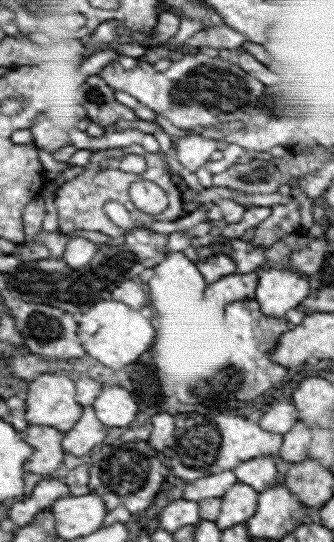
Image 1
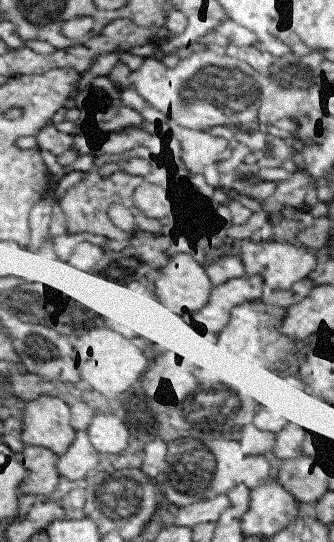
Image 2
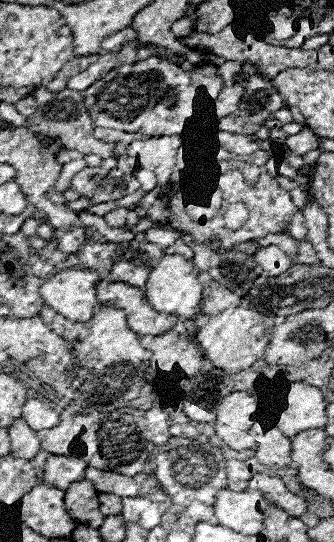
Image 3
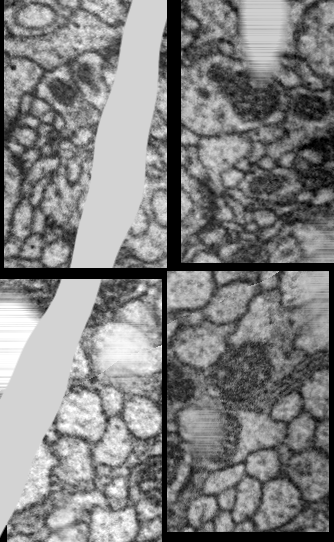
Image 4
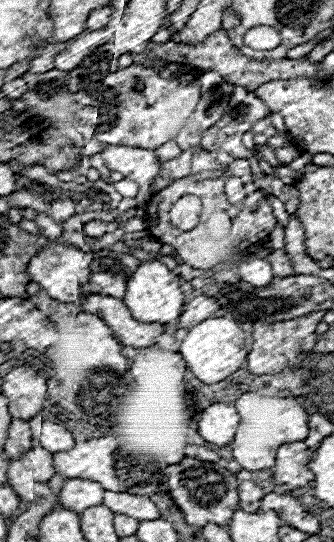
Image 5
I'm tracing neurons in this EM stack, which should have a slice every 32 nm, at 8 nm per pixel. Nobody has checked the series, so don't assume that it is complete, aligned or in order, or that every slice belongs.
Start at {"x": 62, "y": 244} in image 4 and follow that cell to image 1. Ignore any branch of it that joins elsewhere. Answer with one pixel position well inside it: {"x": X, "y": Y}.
{"x": 80, "y": 252}

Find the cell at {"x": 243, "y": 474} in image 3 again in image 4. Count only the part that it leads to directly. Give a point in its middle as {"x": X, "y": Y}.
{"x": 118, "y": 491}

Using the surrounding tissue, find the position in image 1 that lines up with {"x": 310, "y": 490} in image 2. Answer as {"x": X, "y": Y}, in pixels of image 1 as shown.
{"x": 315, "y": 496}

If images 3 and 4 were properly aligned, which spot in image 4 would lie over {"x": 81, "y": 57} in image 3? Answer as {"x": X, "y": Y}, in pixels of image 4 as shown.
{"x": 286, "y": 53}

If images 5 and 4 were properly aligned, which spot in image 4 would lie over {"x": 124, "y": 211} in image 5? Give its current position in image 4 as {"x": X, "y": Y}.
{"x": 235, "y": 200}

